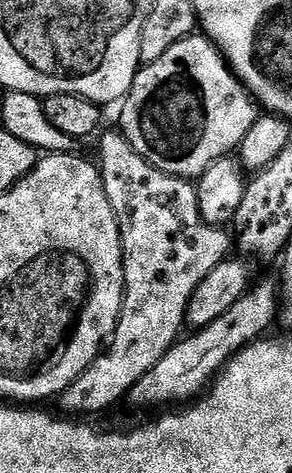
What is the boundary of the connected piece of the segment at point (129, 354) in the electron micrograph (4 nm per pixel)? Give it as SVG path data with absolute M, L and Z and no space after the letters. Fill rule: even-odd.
M118 129L109 131L100 140L97 165L99 167L99 175L103 177L107 188L109 204L117 216L117 224L119 225L121 248L123 249L123 303L121 304L119 319L115 325L115 333L111 335L109 345L96 358L95 363L85 372L81 372L81 376L77 376L77 380L73 380L71 387L64 390L61 395L61 403L63 402L62 413L67 416L91 416L87 414L99 414L102 410L107 410L110 406L117 405L123 397L126 399L133 387L137 384L137 380L141 380L141 376L145 376L145 372L149 372L149 368L153 368L153 364L157 364L157 360L161 360L161 356L165 356L165 352L169 352L169 348L175 345L184 333L183 326L185 327L189 300L193 296L193 292L197 292L197 284L201 284L201 280L205 280L205 276L209 276L209 272L213 272L213 268L217 268L217 264L224 262L228 255L230 255L227 253L233 250L232 235L226 229L210 226L201 216L201 208L197 204L197 192L195 191L196 183L186 178L174 178L172 174L166 174L157 168L153 168L153 164L146 162L133 148L133 144L129 144L129 140L125 140L125 136Z

